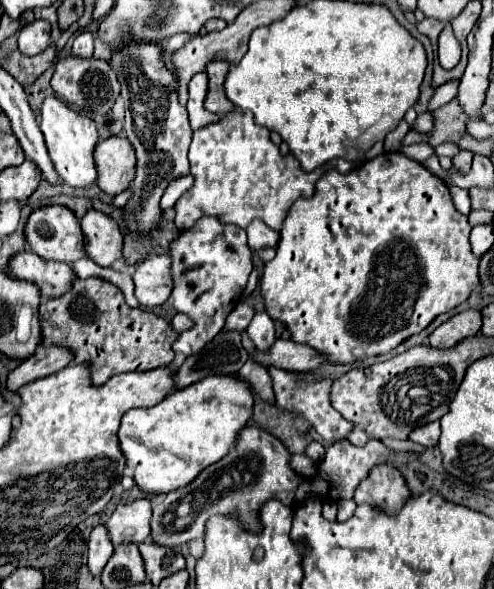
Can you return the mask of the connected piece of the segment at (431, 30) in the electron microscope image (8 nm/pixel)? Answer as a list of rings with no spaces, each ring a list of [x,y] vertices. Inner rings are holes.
[[[424,18],[424,20],[418,24],[418,30],[430,38],[430,42],[432,42],[432,46],[434,46],[434,52],[438,50],[438,36],[440,36],[442,28],[444,28],[444,24],[442,24],[440,20],[436,20],[436,18]]]

